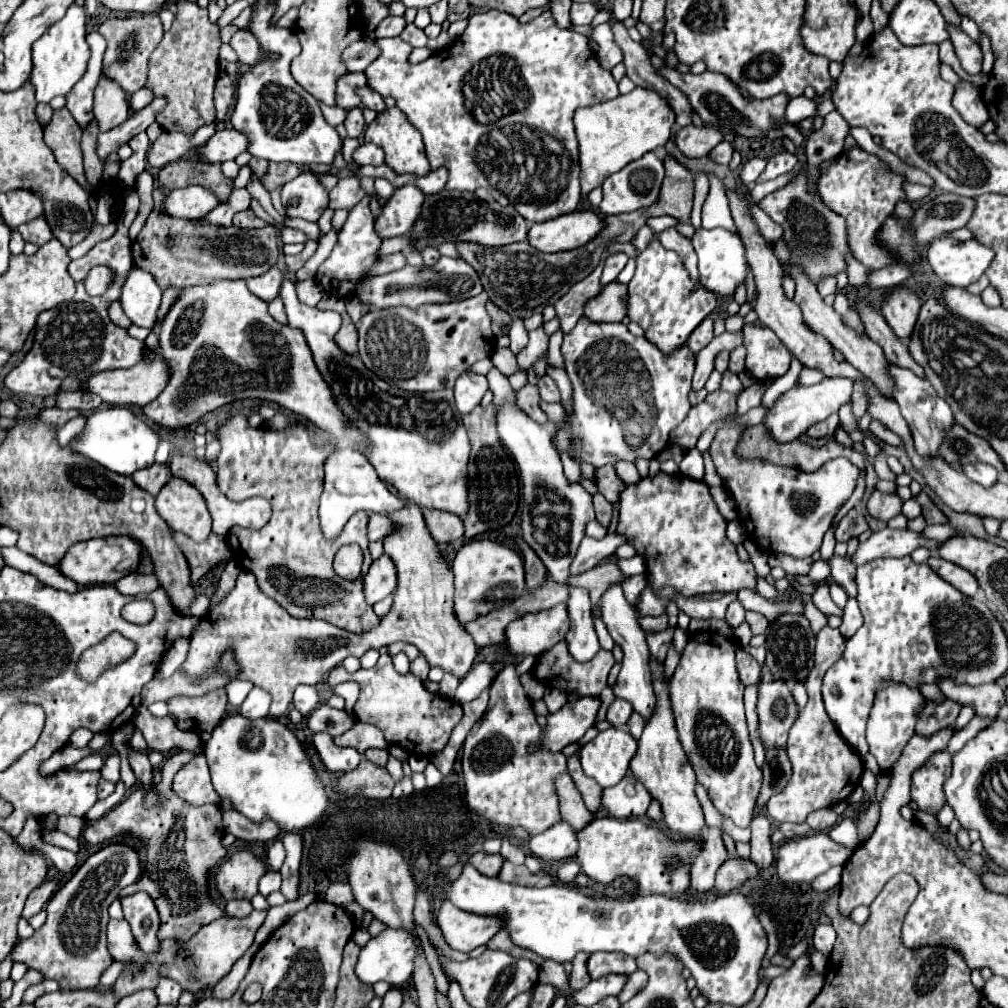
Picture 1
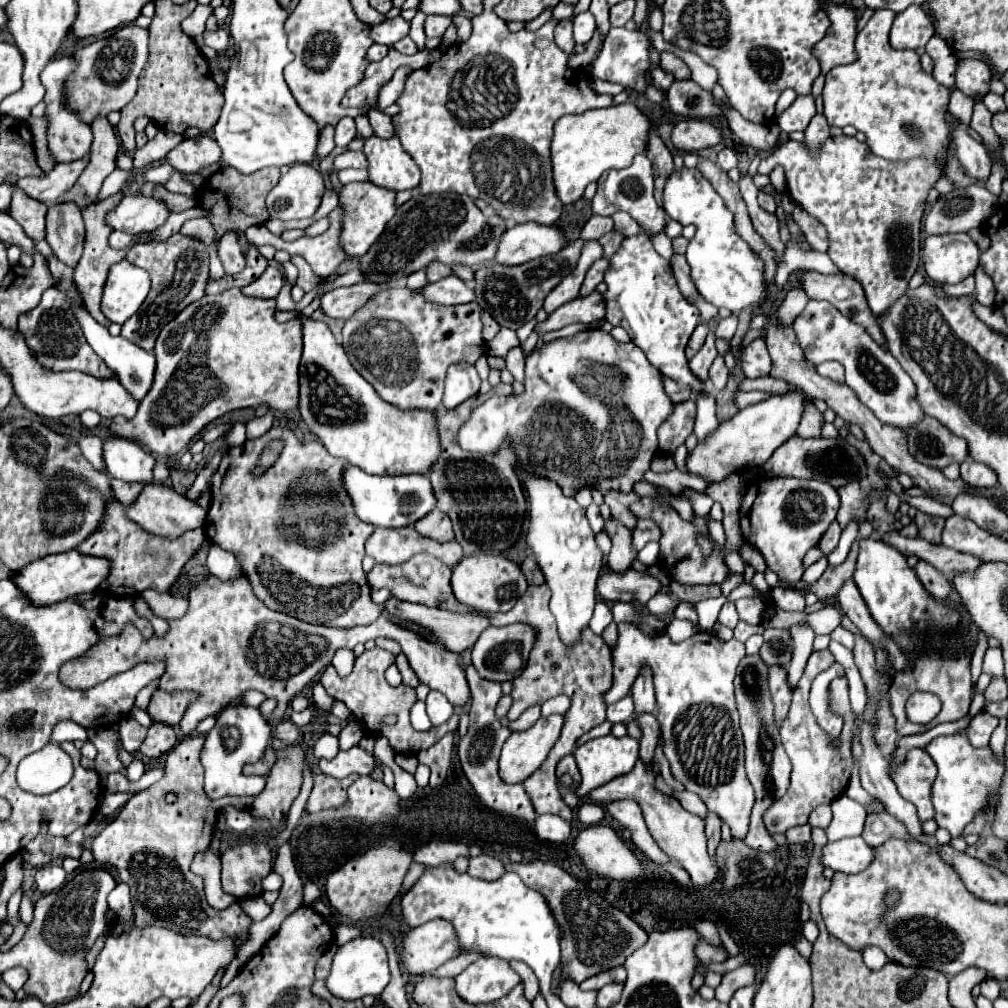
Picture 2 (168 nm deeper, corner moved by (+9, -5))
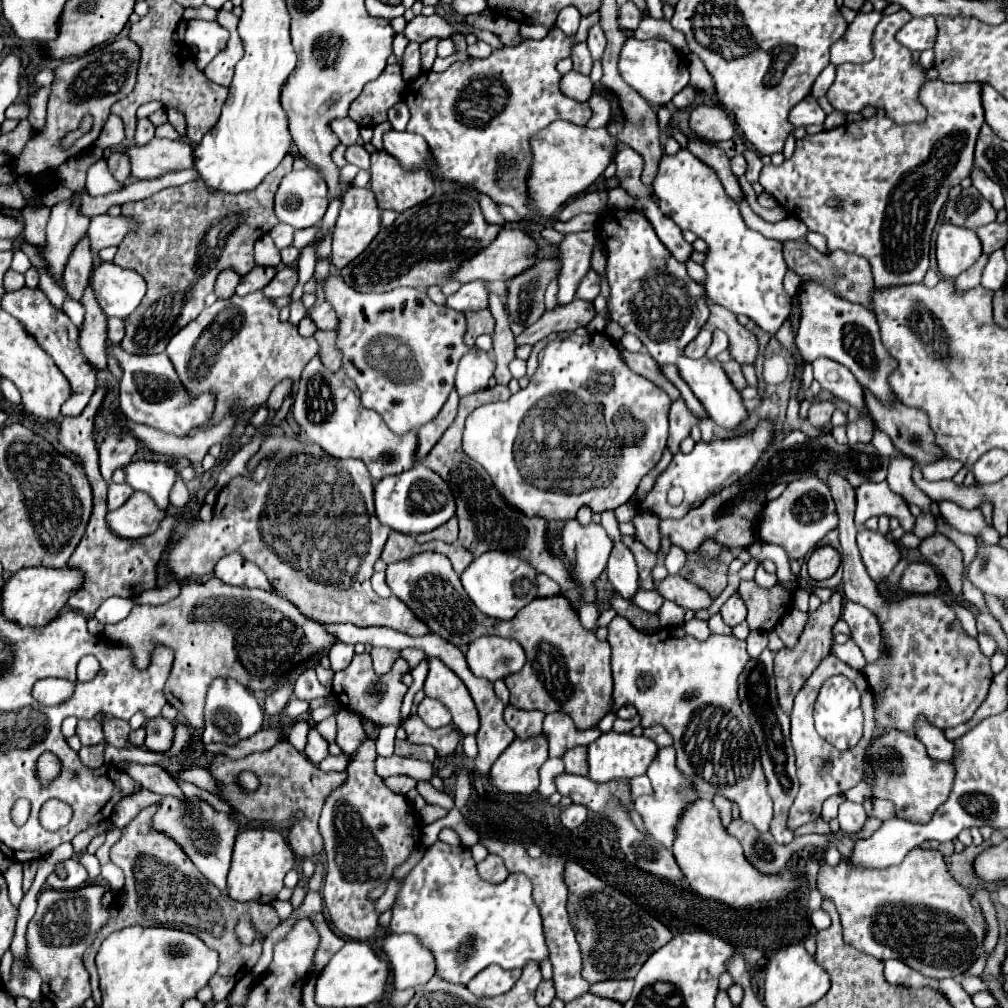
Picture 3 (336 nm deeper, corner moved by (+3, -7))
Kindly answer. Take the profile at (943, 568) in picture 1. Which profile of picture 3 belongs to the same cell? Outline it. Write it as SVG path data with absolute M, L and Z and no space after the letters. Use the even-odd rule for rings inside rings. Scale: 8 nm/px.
M912 562L904 572L900 586L908 594L932 594L940 586L940 576L928 562Z

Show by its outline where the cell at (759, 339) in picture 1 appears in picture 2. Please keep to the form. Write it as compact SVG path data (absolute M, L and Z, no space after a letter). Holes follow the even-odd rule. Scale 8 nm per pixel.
M754 340L750 346L742 348L740 364L742 364L742 370L748 378L768 376L770 368L772 368L772 360L770 360L764 340Z

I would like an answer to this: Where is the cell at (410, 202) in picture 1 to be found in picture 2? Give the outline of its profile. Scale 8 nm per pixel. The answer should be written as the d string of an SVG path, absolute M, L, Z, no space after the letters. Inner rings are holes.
M356 182L344 184L338 192L340 208L342 208L342 232L340 232L340 248L346 252L348 258L360 258L368 252L368 248L376 242L376 238L386 228L388 220L396 214L394 206L396 192L378 188L372 182Z

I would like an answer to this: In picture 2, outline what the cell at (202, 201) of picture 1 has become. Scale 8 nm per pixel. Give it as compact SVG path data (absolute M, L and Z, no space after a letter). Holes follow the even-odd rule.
M126 194L120 204L106 214L106 224L112 230L120 230L126 234L138 234L138 232L152 232L156 226L162 226L168 218L170 210L166 202L160 202L156 198L144 198Z

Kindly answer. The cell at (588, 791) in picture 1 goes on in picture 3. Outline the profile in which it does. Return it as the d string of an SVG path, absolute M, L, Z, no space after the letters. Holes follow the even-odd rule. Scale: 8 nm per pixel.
M578 746L568 750L564 756L564 766L568 774L586 774L586 746Z

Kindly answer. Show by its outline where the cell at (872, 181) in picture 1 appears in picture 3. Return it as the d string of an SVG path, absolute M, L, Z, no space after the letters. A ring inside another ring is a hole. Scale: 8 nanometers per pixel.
M928 80L924 84L924 88L920 90L920 102L928 108L928 118L926 118L926 122L922 126L920 124L908 124L908 126L892 124L892 120L888 120L884 116L884 112L878 110L876 116L872 116L870 120L860 120L856 124L848 122L848 124L842 124L842 126L838 126L834 130L824 130L820 134L814 134L814 136L804 136L802 140L796 142L796 150L794 150L792 158L784 160L780 166L768 164L768 166L762 168L762 174L760 174L760 184L764 186L764 190L768 194L772 194L788 214L802 220L808 226L810 232L818 232L818 234L822 234L826 238L828 254L836 252L836 250L844 250L848 254L864 256L872 264L872 274L874 274L876 288L892 288L892 286L922 282L922 278L924 278L924 274L926 274L926 270L930 266L928 256L930 256L930 236L932 236L934 224L938 220L938 214L940 214L944 202L948 200L948 190L952 186L958 186L968 176L968 172L972 170L976 136L978 136L980 126L984 124L984 110L982 110L982 104L980 104L980 84L978 82L948 84L948 82L942 82L942 80ZM828 200L838 200L840 204L838 206L828 206Z

